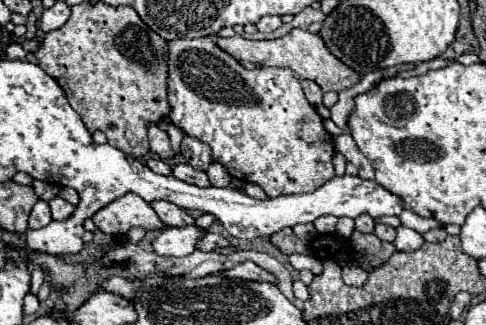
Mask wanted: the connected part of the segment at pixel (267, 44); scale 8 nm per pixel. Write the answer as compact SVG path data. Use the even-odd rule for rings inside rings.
M296 28L294 32L288 32L286 36L278 40L246 40L242 36L234 38L216 38L216 44L234 56L242 66L246 68L256 68L256 66L280 66L280 68L290 68L294 70L298 80L314 80L322 92L342 92L346 88L352 88L354 84L360 82L360 74L346 66L342 60L338 60L324 44L320 34L312 34L308 30Z

